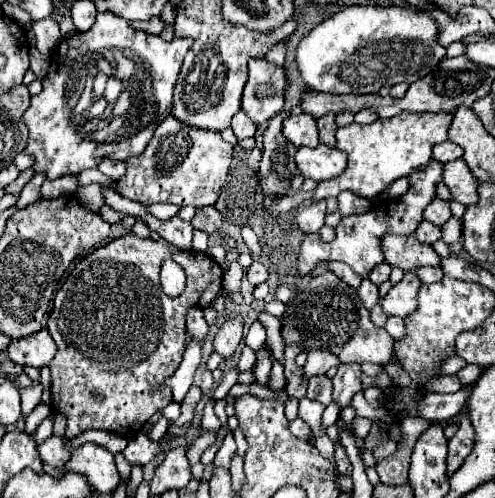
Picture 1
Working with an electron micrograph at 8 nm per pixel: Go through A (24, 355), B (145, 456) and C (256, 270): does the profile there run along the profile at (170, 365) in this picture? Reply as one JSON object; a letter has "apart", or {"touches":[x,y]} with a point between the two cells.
{"A":{"touches":[54,342]},"B":{"touches":[135,435]},"C":"apart"}

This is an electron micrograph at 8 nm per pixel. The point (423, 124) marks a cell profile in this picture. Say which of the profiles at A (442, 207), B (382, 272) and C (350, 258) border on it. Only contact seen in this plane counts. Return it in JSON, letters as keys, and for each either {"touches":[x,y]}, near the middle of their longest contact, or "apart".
{"A":"apart","B":"apart","C":{"touches":[420,169]}}

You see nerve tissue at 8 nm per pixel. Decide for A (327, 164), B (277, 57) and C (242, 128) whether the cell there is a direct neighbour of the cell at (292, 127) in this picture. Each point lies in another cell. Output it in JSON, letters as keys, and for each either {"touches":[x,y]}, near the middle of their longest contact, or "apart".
{"A":{"touches":[308,146]},"B":"apart","C":"apart"}

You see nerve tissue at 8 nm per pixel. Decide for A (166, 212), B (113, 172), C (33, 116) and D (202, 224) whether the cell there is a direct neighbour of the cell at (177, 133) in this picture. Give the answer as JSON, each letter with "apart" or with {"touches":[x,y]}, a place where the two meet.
{"A":{"touches":[165,202]},"B":{"touches":[124,171]},"C":{"touches":[149,140]},"D":{"touches":[205,205]}}

